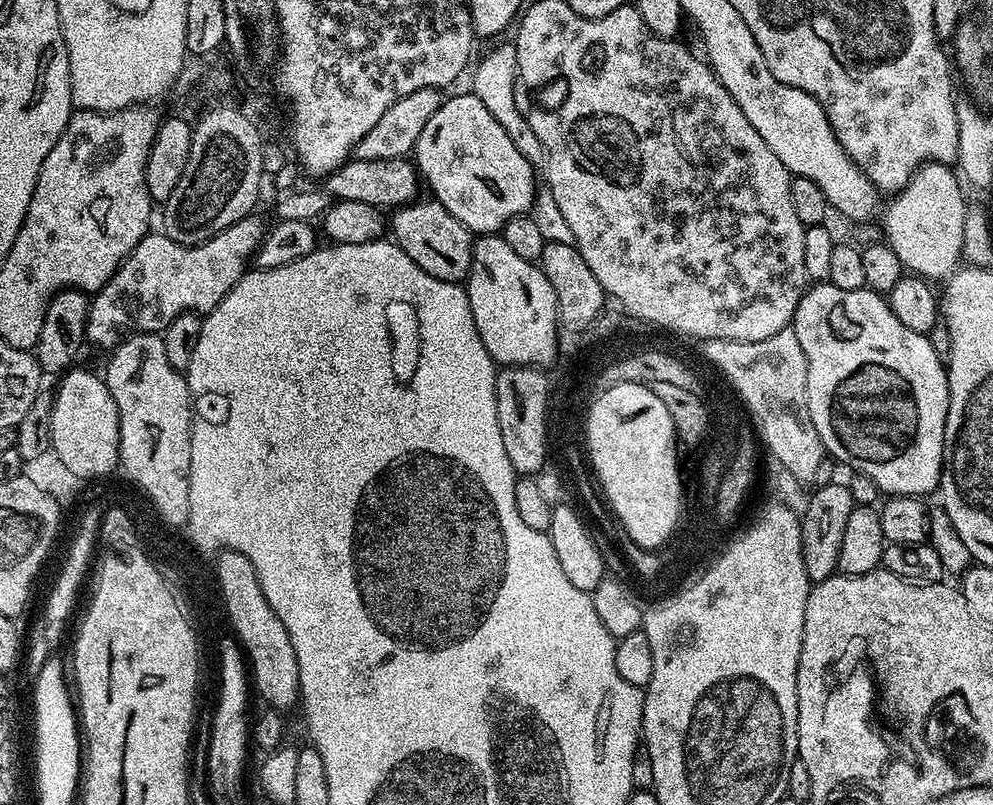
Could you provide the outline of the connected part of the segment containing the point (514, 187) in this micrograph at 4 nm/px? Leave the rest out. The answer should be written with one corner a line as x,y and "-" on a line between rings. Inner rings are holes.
474,94
468,96
452,96
445,99
434,110
430,122
422,126
418,134
418,142
414,149
414,165
419,173
419,179
426,185
431,195
462,226
466,226
473,234
496,234
503,229
505,222
515,216
523,216
531,209
538,191
536,185
537,169
528,161
526,154
510,142
510,134
494,122
494,114
482,106
480,99

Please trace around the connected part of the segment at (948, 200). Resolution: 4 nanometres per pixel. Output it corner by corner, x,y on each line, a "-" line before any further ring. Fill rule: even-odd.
923,164
912,175
912,181
889,199
892,201
884,212
883,239
892,247
894,254
898,254
909,273
923,276
929,282
946,279
959,264
962,264
966,203
964,204
964,192
960,189
961,181
957,173
952,171
953,169
945,164

